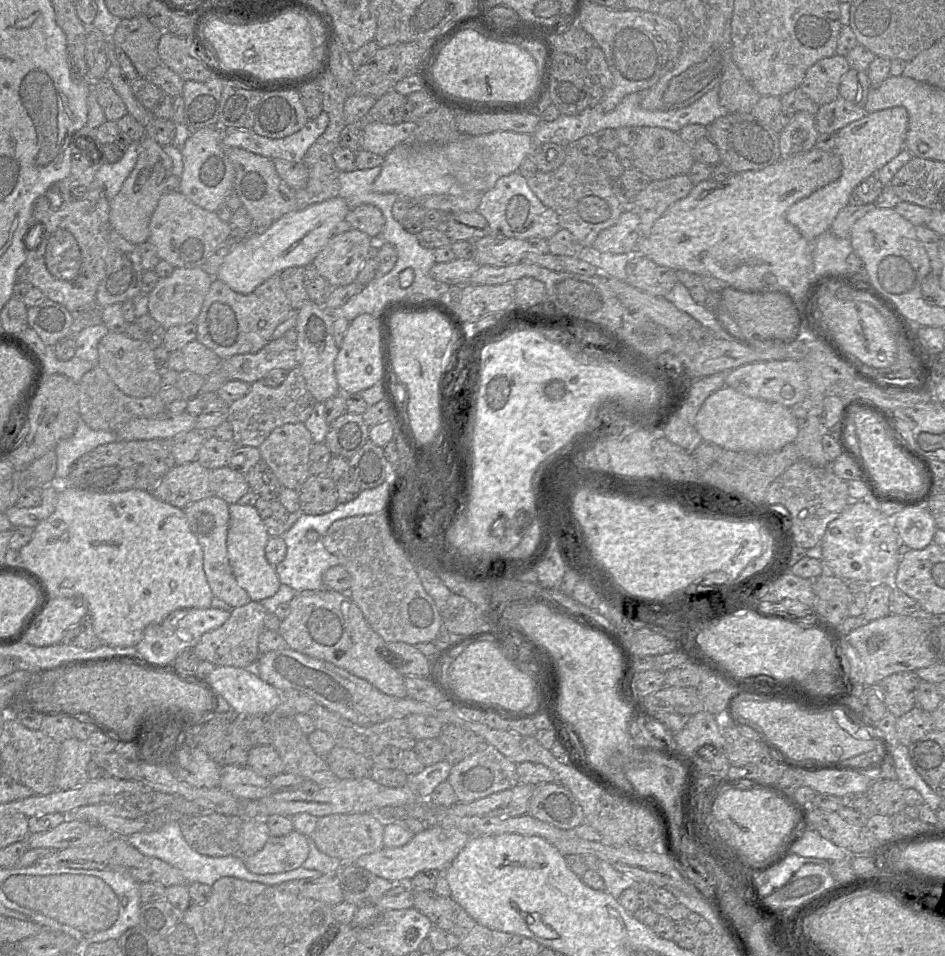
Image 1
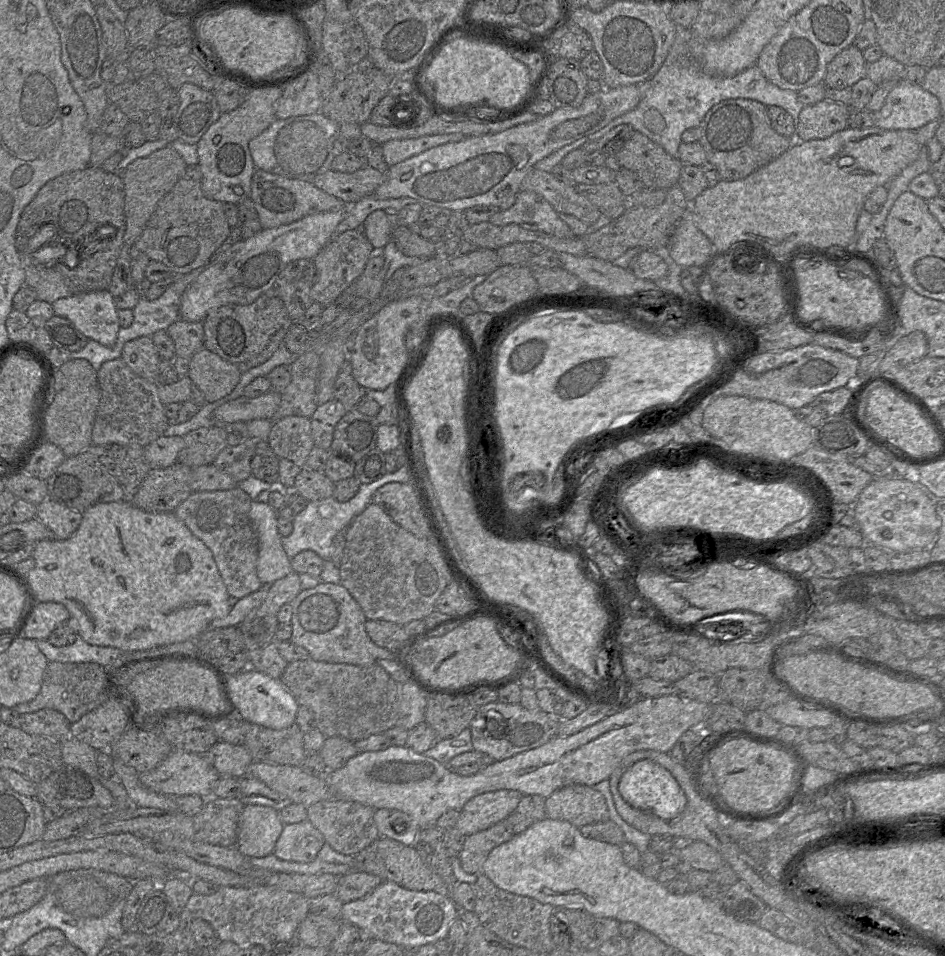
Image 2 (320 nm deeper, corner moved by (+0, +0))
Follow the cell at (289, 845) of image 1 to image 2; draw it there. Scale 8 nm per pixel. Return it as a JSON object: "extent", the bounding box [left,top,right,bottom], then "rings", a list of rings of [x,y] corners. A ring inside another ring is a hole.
{"extent":[273,819,325,863],"rings":[[[306,819],[283,826],[273,854],[284,861],[309,863],[317,858],[325,842],[322,833]]]}

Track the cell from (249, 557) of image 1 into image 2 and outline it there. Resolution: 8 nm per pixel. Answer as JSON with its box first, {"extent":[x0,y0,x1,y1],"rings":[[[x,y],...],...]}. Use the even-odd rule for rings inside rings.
{"extent":[250,500,292,586],"rings":[[[254,500],[250,519],[258,541],[257,576],[263,586],[269,586],[292,572],[291,559],[281,543],[276,510],[268,503]]]}

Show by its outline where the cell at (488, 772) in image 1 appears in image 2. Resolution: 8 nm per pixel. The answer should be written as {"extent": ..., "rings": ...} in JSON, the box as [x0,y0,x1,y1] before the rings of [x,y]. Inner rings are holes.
{"extent":[451,789,522,836],"rings":[[[511,789],[479,794],[464,805],[456,825],[451,829],[467,836],[485,830],[514,812],[522,797],[522,793]]]}

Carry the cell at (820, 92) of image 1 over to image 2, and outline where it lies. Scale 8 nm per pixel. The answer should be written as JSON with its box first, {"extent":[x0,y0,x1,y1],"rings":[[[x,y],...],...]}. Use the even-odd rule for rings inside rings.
{"extent":[823,45,867,88],"rings":[[[851,45],[828,63],[823,83],[828,88],[852,88],[856,82],[866,77],[867,64],[862,51]]]}

